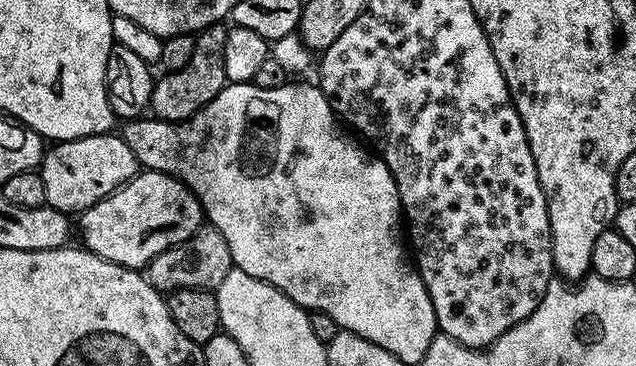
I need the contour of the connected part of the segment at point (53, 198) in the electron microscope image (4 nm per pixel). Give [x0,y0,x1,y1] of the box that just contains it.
[38,134,138,214]

